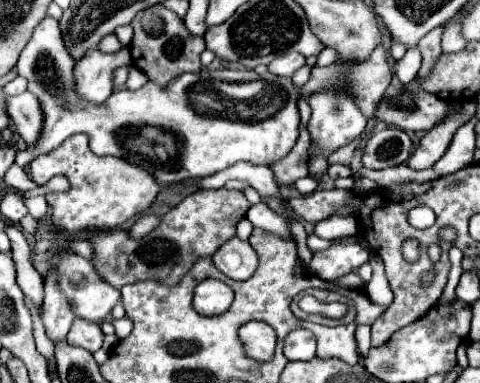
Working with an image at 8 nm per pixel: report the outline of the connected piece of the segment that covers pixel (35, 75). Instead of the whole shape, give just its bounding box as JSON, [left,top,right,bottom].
[16,16,300,184]

